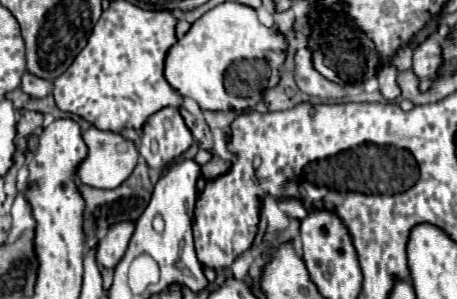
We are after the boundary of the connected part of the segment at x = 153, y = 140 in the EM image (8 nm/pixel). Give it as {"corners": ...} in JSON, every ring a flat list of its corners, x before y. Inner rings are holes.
{"corners":[[161,108,151,114,143,126,139,154,149,168,163,168,179,158,193,144,193,134,183,122,179,108]]}

